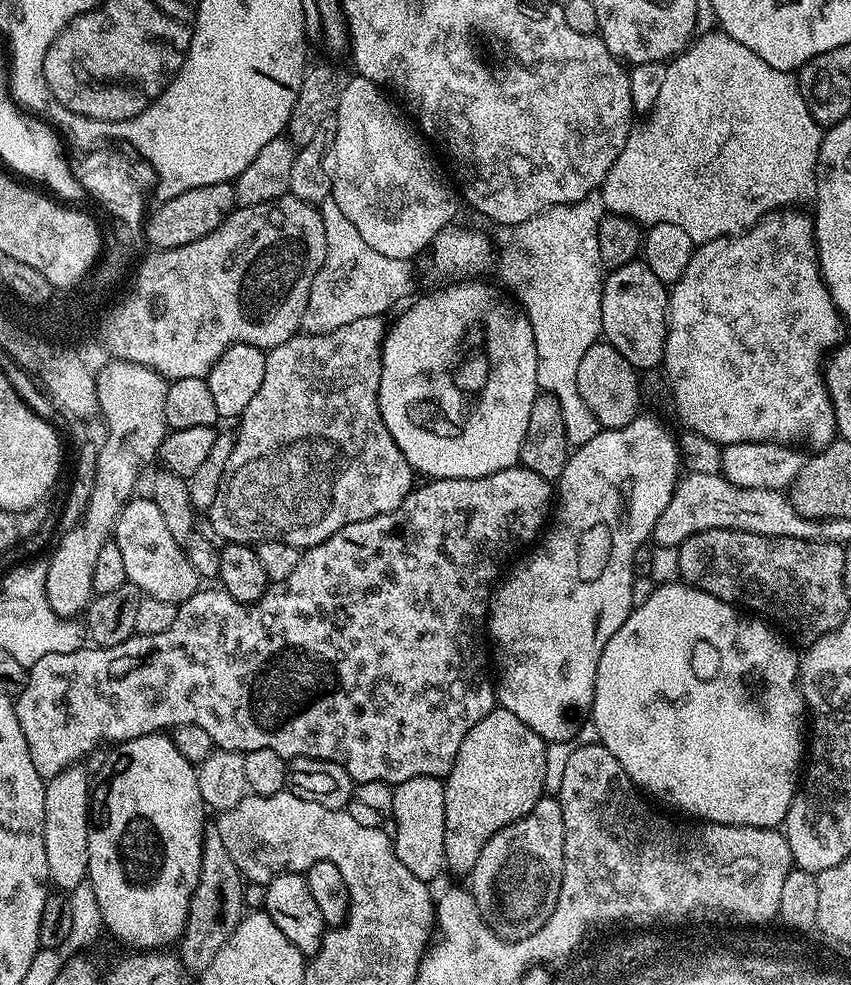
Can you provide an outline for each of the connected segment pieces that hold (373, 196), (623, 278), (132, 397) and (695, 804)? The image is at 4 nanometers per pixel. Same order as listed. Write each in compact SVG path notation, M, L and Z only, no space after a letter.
M359 74L355 75L354 79L351 77L345 83L342 96L339 98L339 105L335 111L338 122L338 132L336 134L334 148L334 178L331 199L337 202L338 206L342 209L342 214L345 214L346 218L353 223L354 228L358 230L358 234L361 234L362 238L365 239L374 250L390 258L411 261L414 259L413 257L418 255L423 249L424 251L429 249L432 245L433 238L436 237L441 230L449 227L455 221L453 218L458 210L458 206L460 207L460 200L457 189L449 180L445 169L442 166L442 169L440 168L434 156L435 151L429 144L429 141L419 132L415 123L407 115L404 115L405 117L402 116L400 114L401 109L395 103L392 103L393 105L390 104L381 93L383 94L383 91L379 85L370 82L369 79Z
M639 259L631 260L626 266L618 266L611 269L604 277L604 293L602 294L602 326L600 331L603 339L626 358L632 367L637 370L643 368L661 367L664 359L664 343L668 333L668 293L669 285L664 284L650 270L650 266L641 262Z
M109 359L109 364L96 377L96 407L99 415L104 415L104 424L108 427L108 437L99 445L96 466L96 481L93 482L93 492L84 516L68 533L59 537L52 557L46 560L45 597L57 615L65 618L76 618L87 609L94 593L92 590L92 575L94 562L98 560L98 550L109 543L110 533L116 527L120 510L133 499L136 479L140 476L140 464L148 464L157 459L160 447L170 429L166 420L165 401L169 381L146 366L138 366L129 360Z
M657 583L650 598L633 607L626 622L622 622L622 626L614 630L610 642L606 642L606 650L602 650L602 658L596 667L594 698L590 709L590 722L596 728L599 743L604 744L606 750L614 754L614 758L618 758L622 770L626 770L637 789L643 790L649 797L657 796L658 799L689 812L692 815L689 817L699 818L709 824L730 826L776 828L783 825L790 810L790 802L796 797L798 777L806 756L806 709L798 683L797 653L792 653L791 646L783 644L763 619L753 618L690 584L675 583Z

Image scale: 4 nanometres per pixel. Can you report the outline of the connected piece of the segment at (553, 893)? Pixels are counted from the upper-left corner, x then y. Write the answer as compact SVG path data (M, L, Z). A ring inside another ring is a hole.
M546 794L534 810L518 822L510 822L482 846L478 862L470 873L470 891L476 898L480 916L503 940L521 940L536 935L550 918L560 897L564 873L562 806L555 795Z

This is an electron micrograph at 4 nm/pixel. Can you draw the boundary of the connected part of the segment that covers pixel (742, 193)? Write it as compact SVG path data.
M722 30L708 32L705 36L697 35L692 43L666 64L666 78L662 81L662 90L658 93L658 102L654 102L652 111L647 117L648 124L637 123L626 138L626 146L622 146L622 154L610 166L598 195L604 201L604 207L613 216L629 216L641 226L653 224L669 224L678 226L690 234L693 245L699 246L717 240L719 236L735 236L737 232L752 228L761 218L789 206L800 206L803 200L811 201L816 194L816 167L818 166L818 150L824 137L819 122L812 117L806 106L806 98L802 98L797 77L790 72L774 70L754 50L742 46L734 38L730 38Z

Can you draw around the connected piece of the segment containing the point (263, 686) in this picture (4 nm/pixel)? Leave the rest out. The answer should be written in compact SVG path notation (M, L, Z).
M517 466L469 480L429 479L419 488L420 485L409 492L402 506L393 512L362 522L350 522L322 543L303 549L294 574L265 588L264 597L254 604L243 604L230 598L223 587L208 586L177 607L170 630L162 630L162 634L135 634L121 645L109 648L83 646L72 653L46 654L34 662L28 668L26 686L14 700L18 726L22 726L22 734L26 734L26 746L30 750L34 770L45 778L62 774L62 770L79 765L80 759L90 755L103 740L109 740L109 745L115 746L123 740L150 736L182 724L197 724L206 730L206 734L210 734L217 749L246 753L265 748L285 758L322 758L344 765L356 782L382 782L395 786L419 776L447 777L454 766L458 746L462 746L462 738L466 738L466 734L470 734L470 730L474 730L474 726L478 726L478 722L482 722L482 718L497 707L494 676L488 673L490 644L486 639L494 585L501 575L500 567L504 559L520 543L531 545L541 535L554 508L554 484L542 478L542 474L534 474L534 470Z

